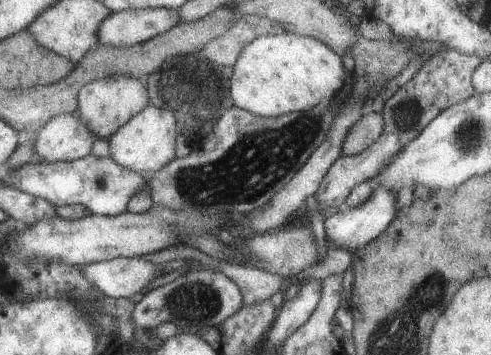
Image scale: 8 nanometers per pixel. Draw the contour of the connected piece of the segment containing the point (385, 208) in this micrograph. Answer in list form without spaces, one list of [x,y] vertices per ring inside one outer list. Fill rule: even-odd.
[[[381,185],[375,186],[367,201],[363,201],[357,207],[340,208],[337,213],[323,221],[328,247],[343,247],[353,253],[357,248],[364,247],[378,237],[393,221],[397,211],[397,199],[394,199],[393,193]]]

